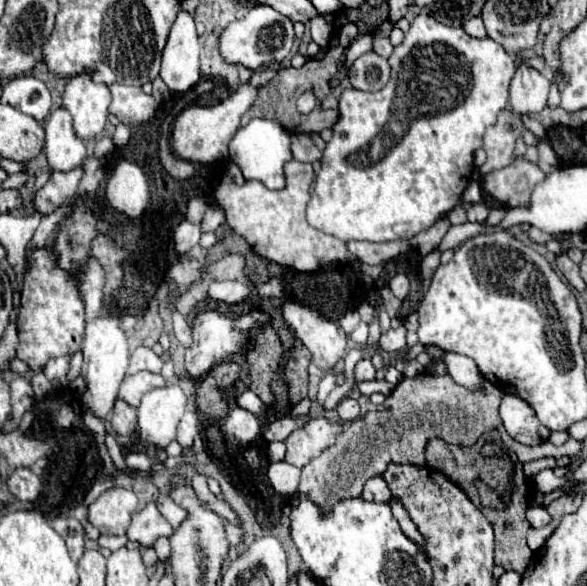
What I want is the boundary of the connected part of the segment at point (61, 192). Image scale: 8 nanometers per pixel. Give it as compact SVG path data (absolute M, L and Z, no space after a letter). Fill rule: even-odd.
M83 166L71 170L71 172L53 172L49 182L37 190L33 206L35 212L47 216L55 212L59 206L63 206L69 198L75 196L77 186L83 176Z

